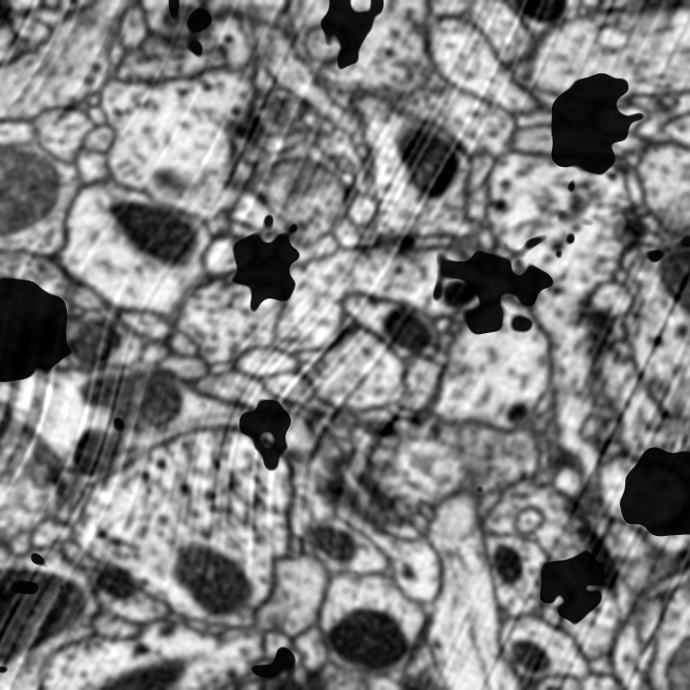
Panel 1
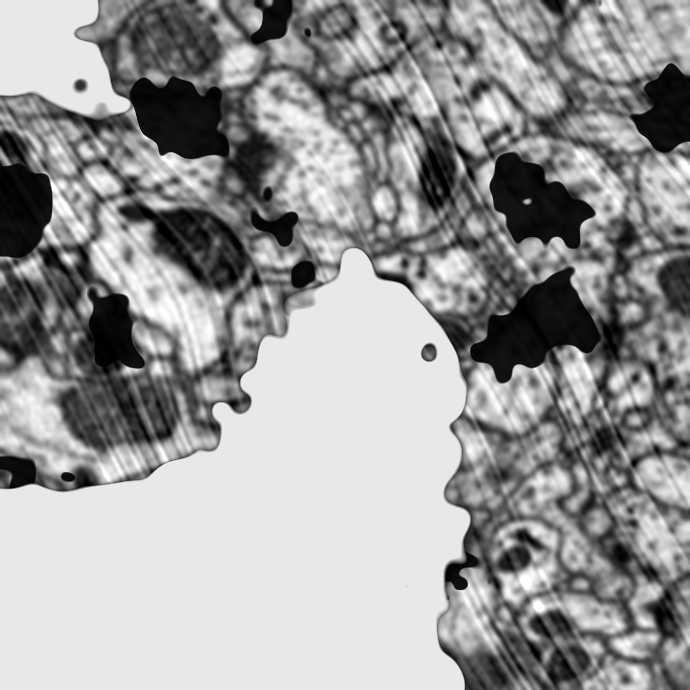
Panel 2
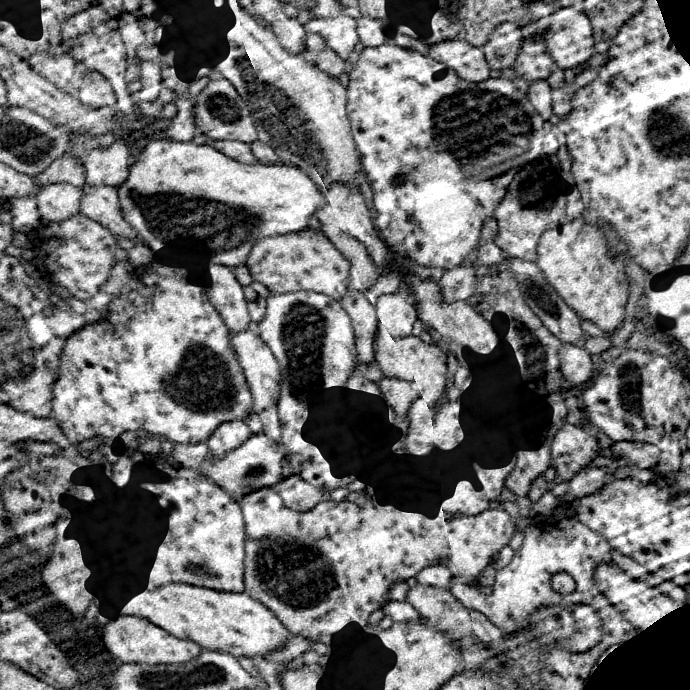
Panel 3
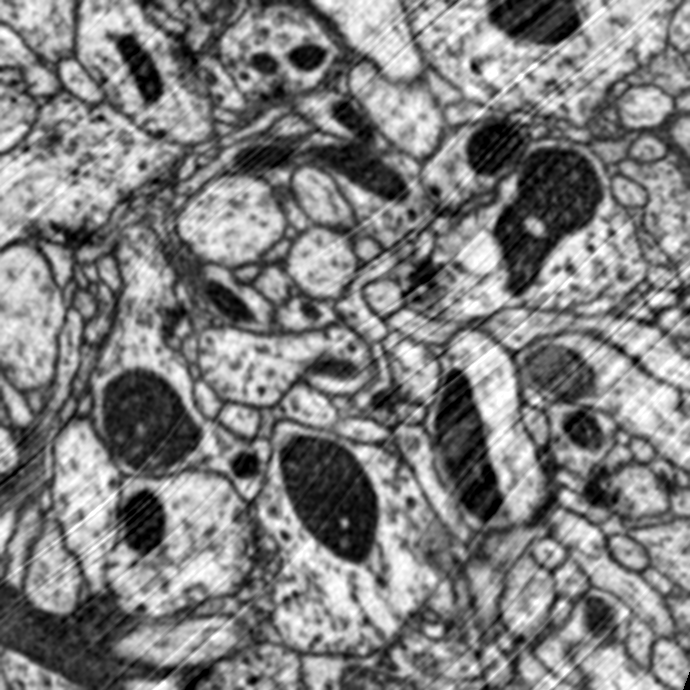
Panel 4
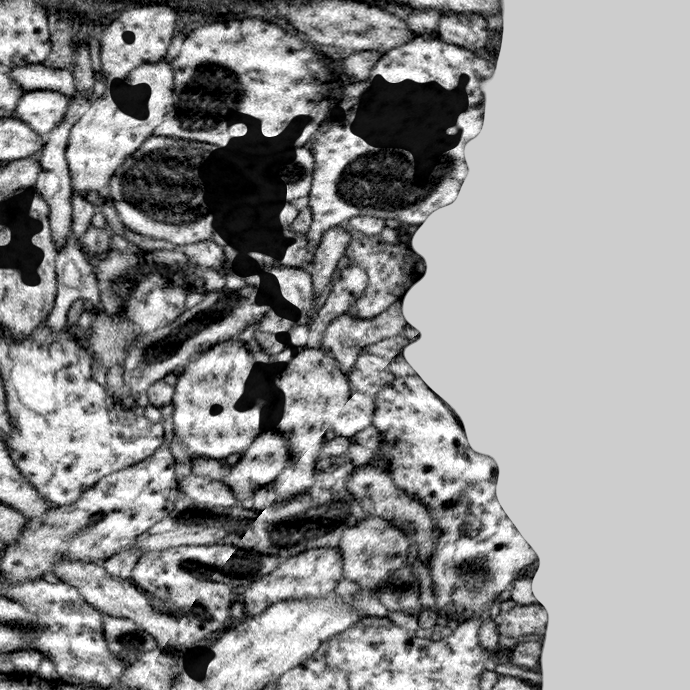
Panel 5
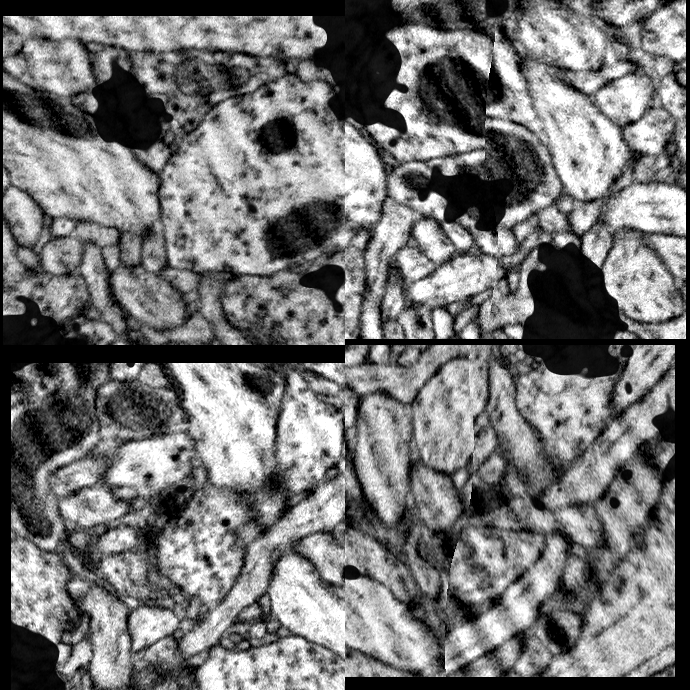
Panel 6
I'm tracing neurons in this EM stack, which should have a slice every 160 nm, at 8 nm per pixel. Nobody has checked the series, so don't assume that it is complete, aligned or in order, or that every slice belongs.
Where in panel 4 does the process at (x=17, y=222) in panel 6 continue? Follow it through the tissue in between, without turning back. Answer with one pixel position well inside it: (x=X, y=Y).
(x=639, y=641)

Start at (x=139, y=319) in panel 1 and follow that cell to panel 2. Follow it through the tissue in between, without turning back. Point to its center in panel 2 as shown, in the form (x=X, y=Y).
(x=160, y=345)

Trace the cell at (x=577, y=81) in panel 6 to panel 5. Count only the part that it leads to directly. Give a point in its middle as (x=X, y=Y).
(x=40, y=78)

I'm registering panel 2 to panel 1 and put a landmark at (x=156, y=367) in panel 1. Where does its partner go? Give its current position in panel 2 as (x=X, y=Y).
(x=170, y=388)

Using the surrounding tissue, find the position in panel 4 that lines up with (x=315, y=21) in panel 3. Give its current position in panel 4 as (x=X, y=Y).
(x=683, y=327)

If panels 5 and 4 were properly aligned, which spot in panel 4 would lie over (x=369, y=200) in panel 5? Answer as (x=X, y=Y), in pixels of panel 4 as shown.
(x=322, y=452)

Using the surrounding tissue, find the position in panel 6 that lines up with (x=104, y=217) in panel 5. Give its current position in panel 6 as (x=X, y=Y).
(x=569, y=212)

